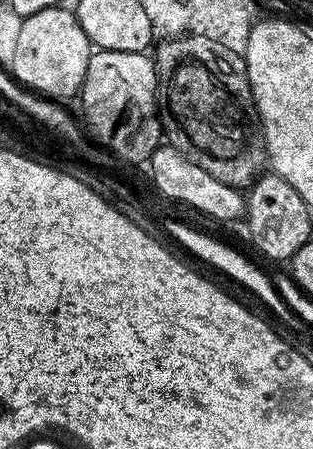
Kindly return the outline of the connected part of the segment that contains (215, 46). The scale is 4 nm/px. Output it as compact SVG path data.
M179 34L164 40L167 41L159 49L154 49L153 59L162 95L167 95L168 110L179 116L179 124L188 142L211 159L206 161L205 167L209 174L213 174L213 178L225 182L225 186L250 189L265 168L265 137L262 123L255 119L259 111L247 77L247 63L243 61L242 55L198 34Z

